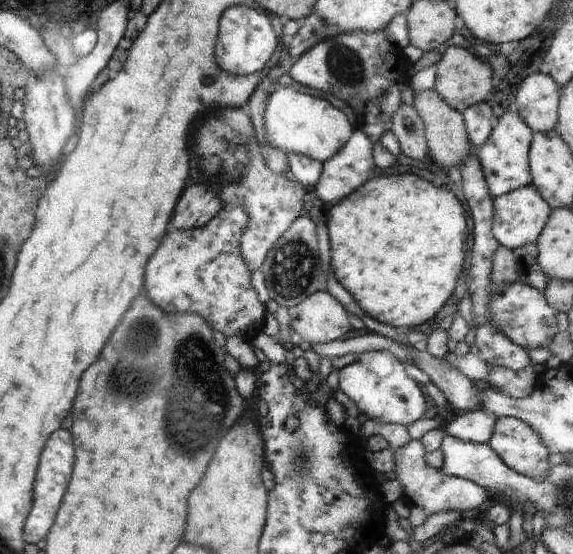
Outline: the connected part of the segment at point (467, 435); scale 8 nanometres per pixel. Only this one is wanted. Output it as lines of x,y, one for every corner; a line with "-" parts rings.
475,407
468,412
463,412
456,420
448,424
444,433
449,433
464,441
489,443
494,435
496,418
485,409

